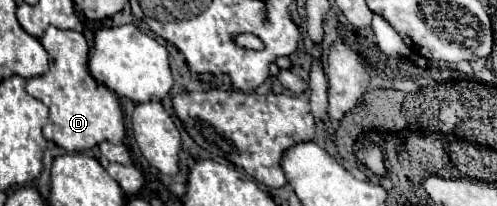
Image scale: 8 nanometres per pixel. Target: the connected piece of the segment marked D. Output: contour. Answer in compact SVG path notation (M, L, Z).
M50 26L42 36L42 46L50 54L50 70L34 76L26 84L26 92L42 100L50 108L44 136L68 152L82 152L108 140L120 144L124 140L124 118L118 98L88 72L88 42L76 30L60 30Z

